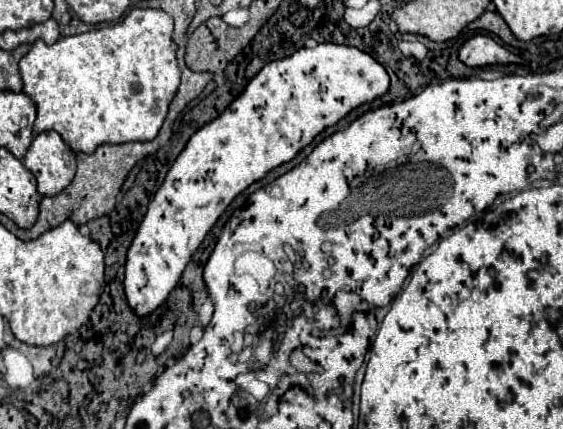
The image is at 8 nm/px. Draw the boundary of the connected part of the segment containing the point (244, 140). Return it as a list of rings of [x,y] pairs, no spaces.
[[[318,44],[316,48],[300,48],[292,56],[268,62],[244,88],[244,92],[232,100],[232,104],[212,122],[192,134],[186,148],[174,160],[160,190],[148,204],[146,216],[128,248],[124,292],[130,308],[138,316],[152,314],[162,306],[168,294],[178,284],[186,264],[190,262],[204,236],[216,224],[228,204],[246,190],[252,182],[264,178],[272,168],[292,160],[304,146],[308,146],[324,128],[334,126],[350,110],[364,102],[372,102],[390,88],[390,76],[380,62],[370,54],[342,44]]]

